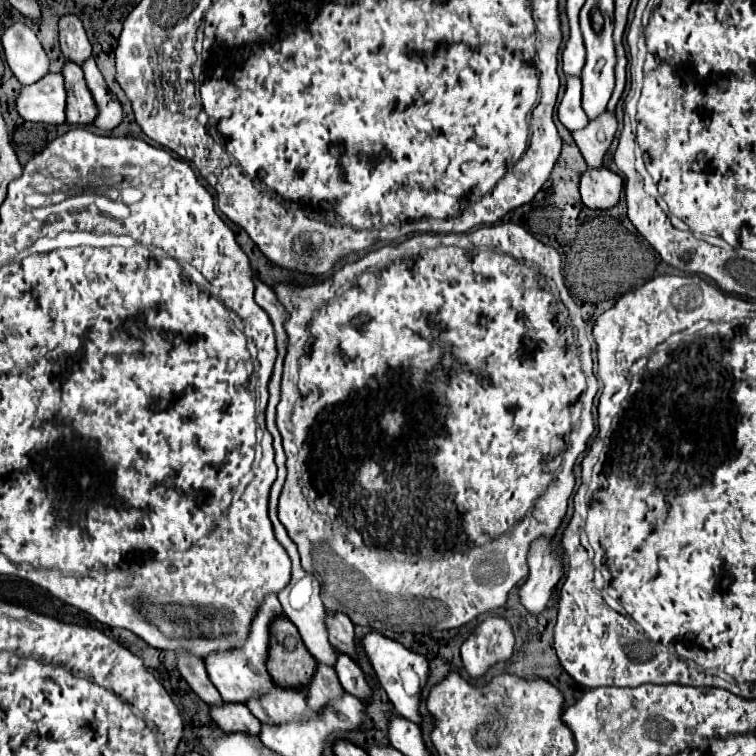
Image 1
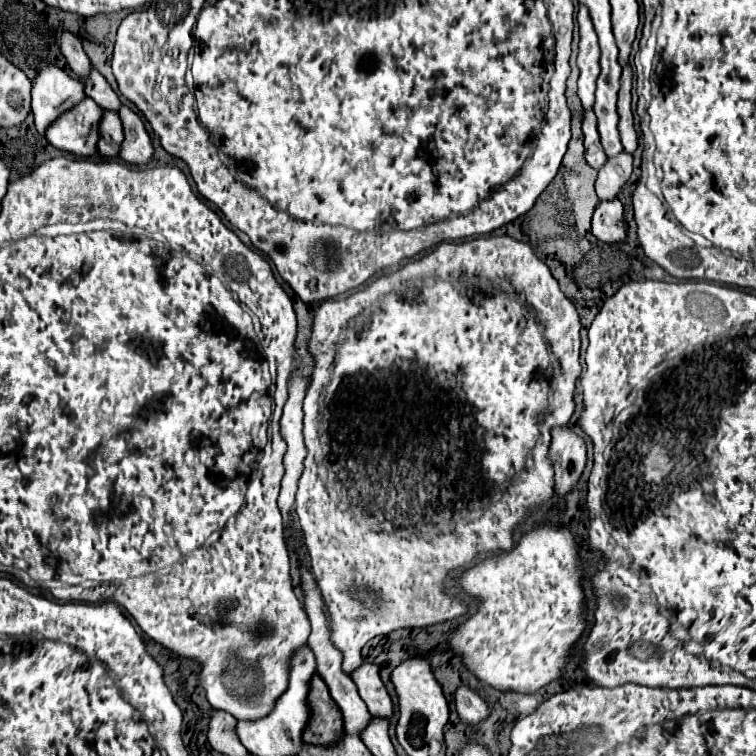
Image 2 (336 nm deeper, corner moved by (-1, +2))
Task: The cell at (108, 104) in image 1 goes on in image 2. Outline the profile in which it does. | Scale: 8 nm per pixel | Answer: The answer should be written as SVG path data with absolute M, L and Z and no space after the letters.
M122 106L120 120L124 124L124 142L120 150L120 158L128 164L148 164L154 156L152 140L144 128L144 122L136 112L132 112L128 106Z

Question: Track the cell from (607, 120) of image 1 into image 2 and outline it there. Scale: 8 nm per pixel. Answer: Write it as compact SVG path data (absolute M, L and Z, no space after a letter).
M622 152L618 158L608 158L606 166L598 172L596 194L600 200L614 200L622 186L632 176L632 156Z

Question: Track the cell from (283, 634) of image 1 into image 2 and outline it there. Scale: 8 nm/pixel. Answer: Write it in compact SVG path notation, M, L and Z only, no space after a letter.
M318 674L312 678L310 708L312 718L304 730L304 742L312 746L334 746L344 734L342 712L332 700L324 680Z

